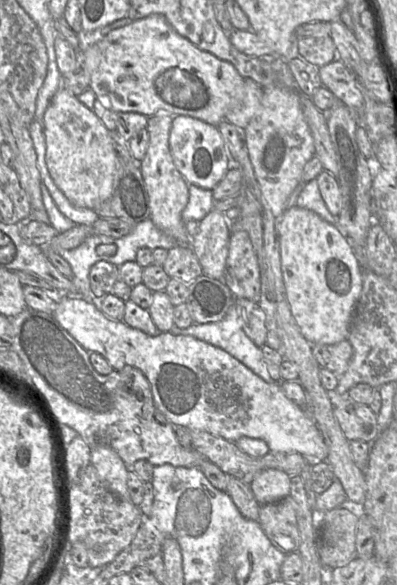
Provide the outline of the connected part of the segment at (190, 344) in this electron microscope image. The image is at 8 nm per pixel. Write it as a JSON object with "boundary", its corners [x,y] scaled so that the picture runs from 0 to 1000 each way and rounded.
{"boundary":[[[156,503],[139,530],[131,535],[141,549],[159,559],[207,593],[224,602],[244,602],[254,605],[287,632],[305,632],[315,626],[343,627],[355,632],[370,644],[380,660],[385,687],[390,697],[438,728],[461,728],[481,735],[519,737],[539,745],[559,747],[574,754],[592,756],[602,749],[620,745],[668,754],[678,764],[678,773],[748,773],[768,779],[776,790],[788,797],[796,791],[821,788],[826,779],[826,766],[819,759],[809,740],[804,738],[796,723],[768,701],[751,696],[730,682],[725,682],[705,665],[705,655],[673,655],[625,627],[582,609],[567,598],[544,593],[511,581],[496,579],[481,573],[441,573],[433,568],[403,568],[390,574],[375,574],[360,566],[327,559],[310,549],[295,549],[270,542],[244,523],[244,518],[232,511],[212,511],[184,503]]]}

